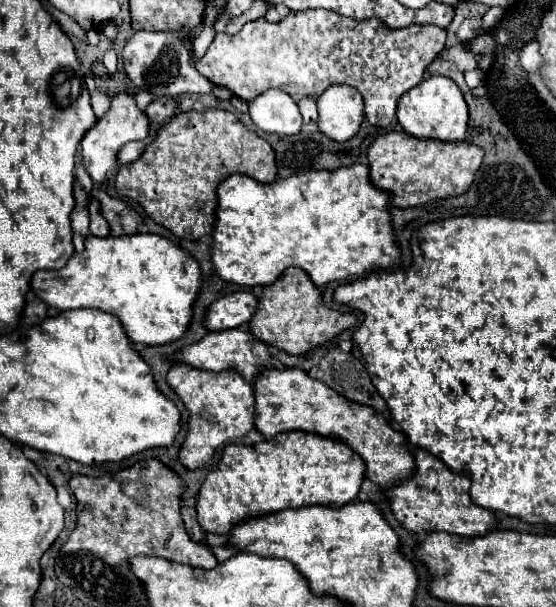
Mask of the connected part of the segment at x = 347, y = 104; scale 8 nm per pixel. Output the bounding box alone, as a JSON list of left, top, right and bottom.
[317,85,363,141]

